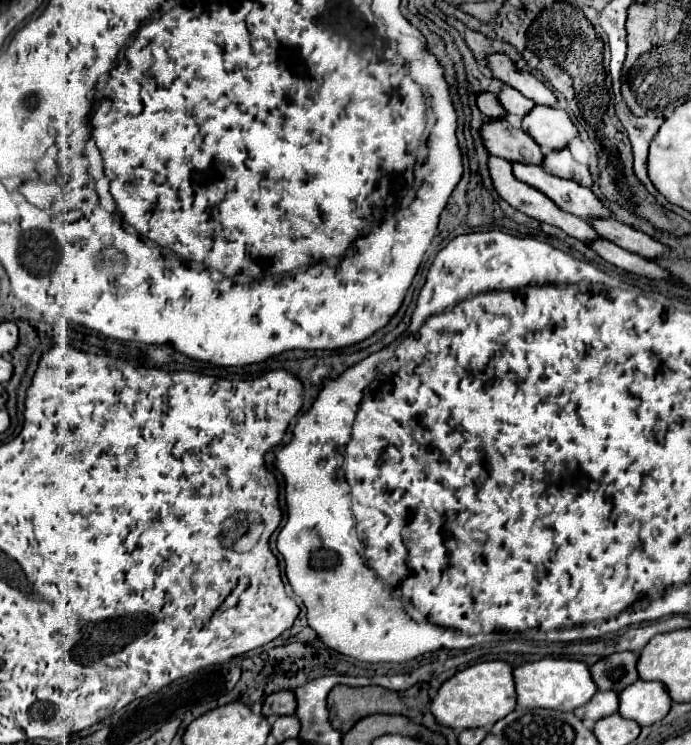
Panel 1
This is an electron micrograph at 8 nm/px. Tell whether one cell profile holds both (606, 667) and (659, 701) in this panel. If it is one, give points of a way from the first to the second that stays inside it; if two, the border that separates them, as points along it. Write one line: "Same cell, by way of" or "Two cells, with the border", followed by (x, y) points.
Two cells, with the border (618, 693), (621, 693), (623, 690), (625, 690), (627, 686), (630, 686), (631, 684), (633, 684), (633, 682), (637, 682), (637, 680), (640, 679)

